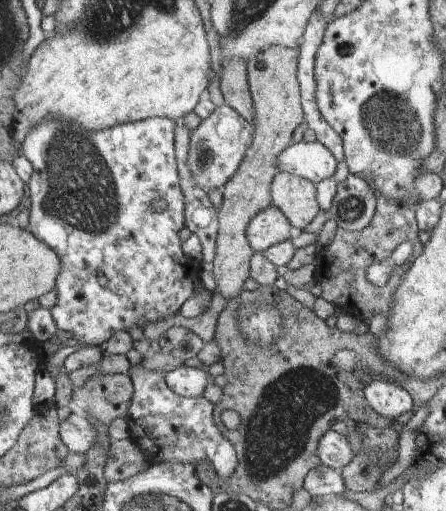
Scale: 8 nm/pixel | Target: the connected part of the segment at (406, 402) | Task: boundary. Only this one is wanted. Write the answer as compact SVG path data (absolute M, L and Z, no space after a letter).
M390 379L372 380L364 385L362 390L365 398L363 402L381 416L396 419L414 406L412 394Z

